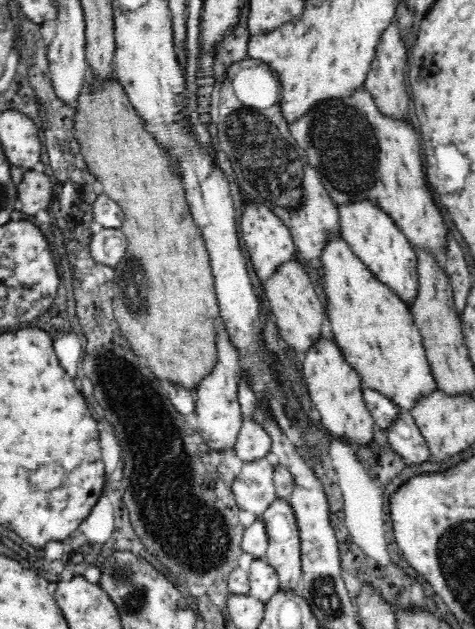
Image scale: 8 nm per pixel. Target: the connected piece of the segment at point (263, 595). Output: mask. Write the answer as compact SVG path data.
M256 558L251 563L249 588L249 593L264 603L280 588L278 574L265 558Z

